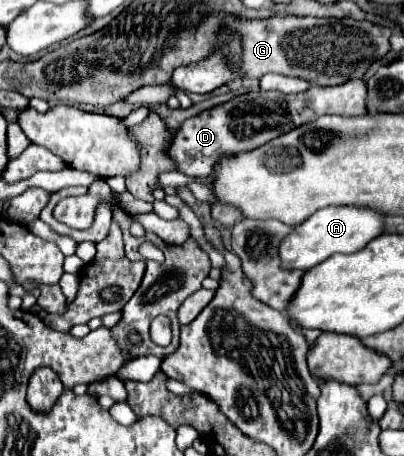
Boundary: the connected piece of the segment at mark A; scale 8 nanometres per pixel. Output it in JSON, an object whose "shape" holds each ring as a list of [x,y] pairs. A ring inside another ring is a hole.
{"shape":[[[356,206],[322,208],[302,224],[294,226],[286,238],[282,238],[280,252],[278,252],[280,266],[286,270],[310,270],[312,266],[324,262],[336,252],[342,254],[358,252],[372,238],[376,238],[380,230],[382,230],[382,218],[378,212],[370,208],[356,208]]]}

